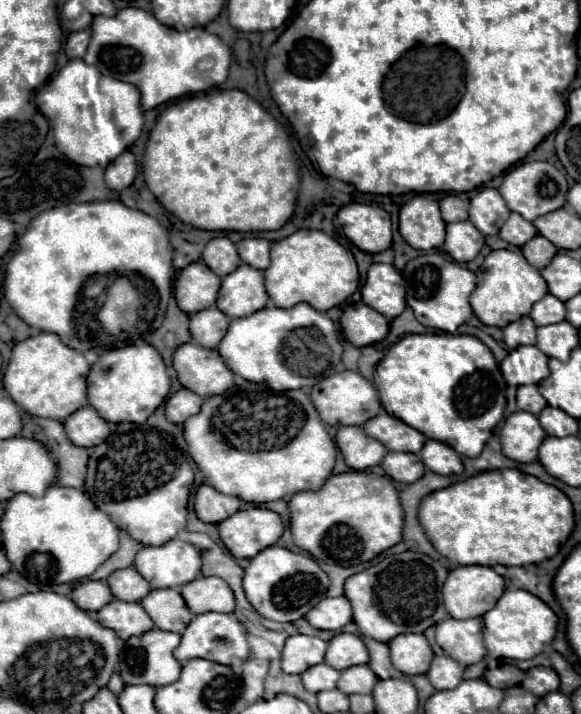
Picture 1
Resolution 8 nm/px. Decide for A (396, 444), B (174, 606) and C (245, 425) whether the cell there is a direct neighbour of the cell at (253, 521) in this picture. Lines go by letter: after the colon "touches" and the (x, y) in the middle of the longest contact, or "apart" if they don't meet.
A: apart
B: apart
C: touches (254, 504)

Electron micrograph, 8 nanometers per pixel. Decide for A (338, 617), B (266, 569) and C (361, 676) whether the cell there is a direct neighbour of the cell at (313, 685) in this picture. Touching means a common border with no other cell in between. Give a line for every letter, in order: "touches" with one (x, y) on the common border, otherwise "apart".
A: apart
B: apart
C: touches (337, 679)

